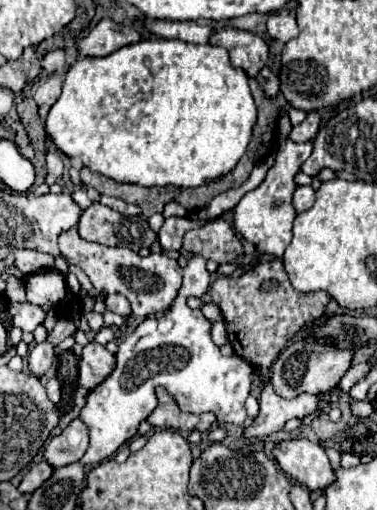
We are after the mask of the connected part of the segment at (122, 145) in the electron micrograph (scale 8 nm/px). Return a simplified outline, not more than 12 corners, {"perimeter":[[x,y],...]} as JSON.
{"perimeter":[[221,46],[77,60],[55,146],[139,186],[231,172],[257,106]]}

